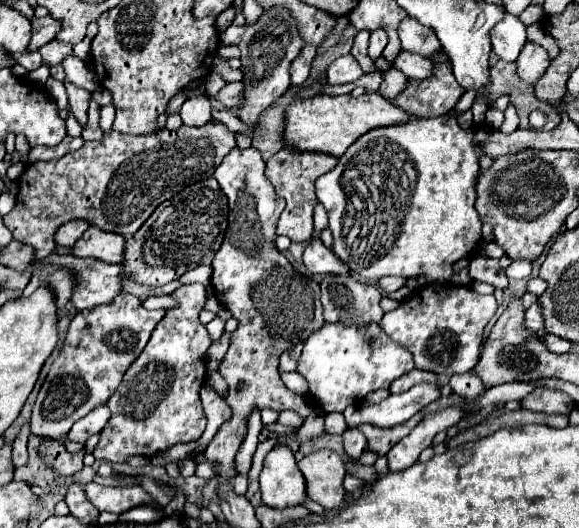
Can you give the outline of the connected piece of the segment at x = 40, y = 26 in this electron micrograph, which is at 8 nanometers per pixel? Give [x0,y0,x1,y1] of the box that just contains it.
[28,16,60,50]

